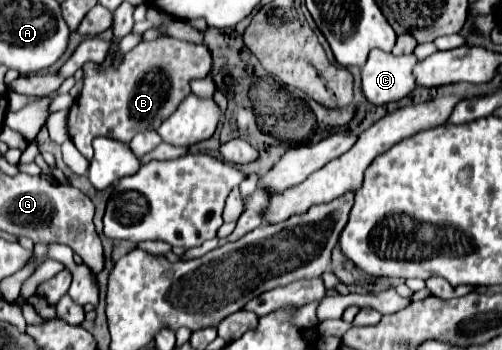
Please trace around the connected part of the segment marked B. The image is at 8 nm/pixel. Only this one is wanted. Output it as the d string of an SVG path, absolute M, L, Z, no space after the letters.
M158 37L154 41L138 43L130 53L126 53L122 65L118 69L110 67L104 73L96 73L92 63L84 65L84 89L76 99L76 107L70 109L68 133L78 151L92 159L92 139L98 135L118 139L128 143L140 129L158 129L164 119L168 119L190 95L190 81L204 79L212 69L212 55L206 45L196 45L190 41L180 41L174 37Z

